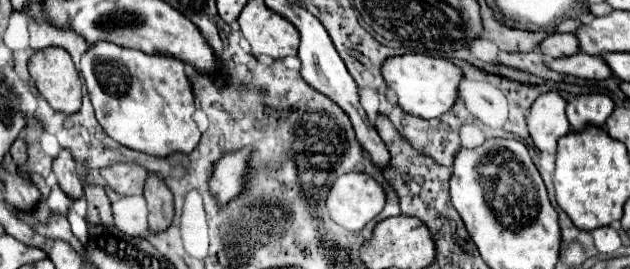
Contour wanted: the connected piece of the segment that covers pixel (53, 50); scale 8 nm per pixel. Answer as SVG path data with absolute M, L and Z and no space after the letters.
M51 46L29 58L29 74L39 94L59 112L77 112L81 106L81 80L65 48Z

